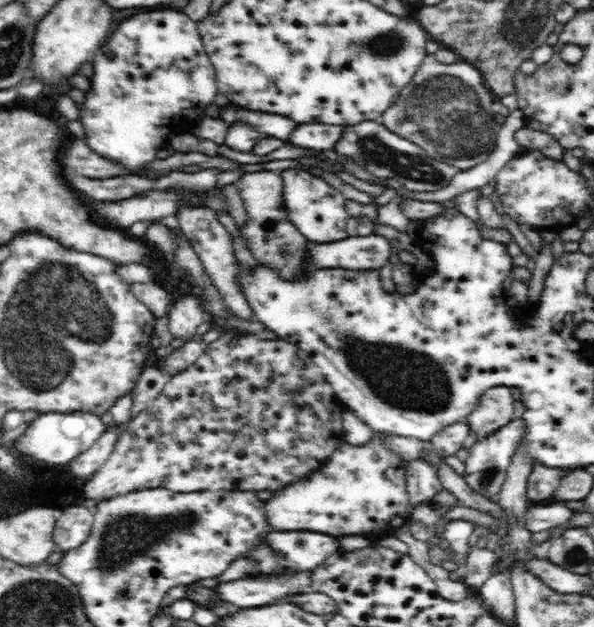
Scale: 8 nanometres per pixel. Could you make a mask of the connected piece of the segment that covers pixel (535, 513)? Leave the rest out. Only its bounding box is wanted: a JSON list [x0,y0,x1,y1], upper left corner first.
[525,500,576,533]

